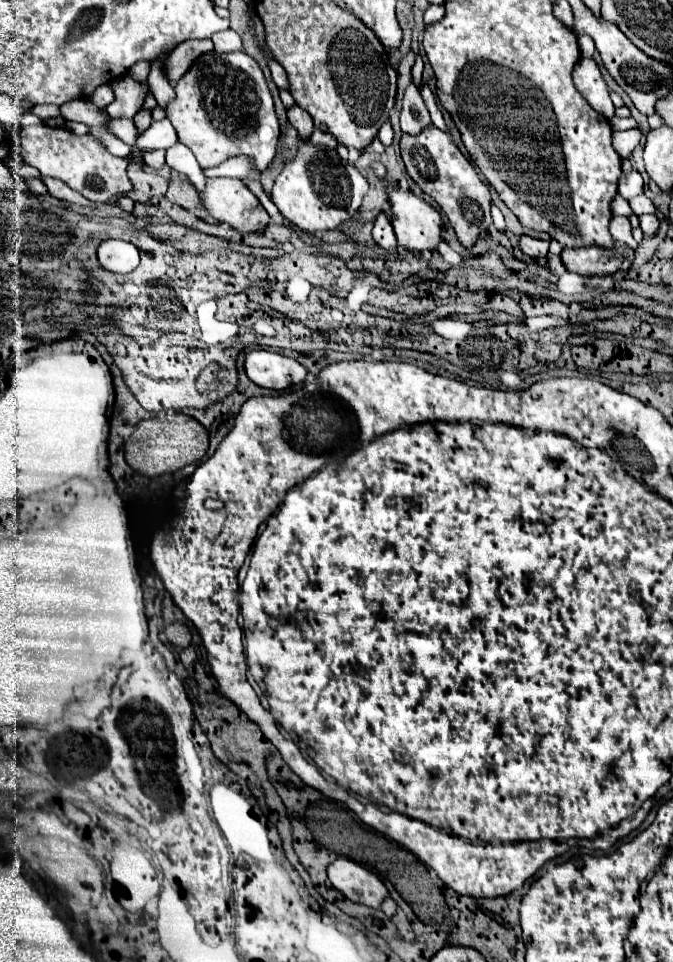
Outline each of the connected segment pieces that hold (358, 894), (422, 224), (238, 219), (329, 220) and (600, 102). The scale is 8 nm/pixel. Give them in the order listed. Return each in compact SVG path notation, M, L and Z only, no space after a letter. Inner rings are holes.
M336 858L328 866L328 878L332 886L340 890L348 900L368 908L380 908L382 900L388 896L386 886L372 870L348 858Z
M390 188L392 204L392 226L398 244L410 252L436 252L442 242L442 216L428 202L402 192L402 188Z
M208 178L206 190L200 196L218 222L230 224L240 234L262 232L270 222L268 212L242 180Z
M298 142L298 154L278 174L270 198L286 220L302 232L314 234L334 230L356 216L366 192L366 178L352 164L342 162L336 152L312 146L310 142Z
M582 58L576 64L574 84L578 92L592 104L594 110L602 112L608 120L614 116L614 104L608 94L608 84L604 82L598 64L592 58Z

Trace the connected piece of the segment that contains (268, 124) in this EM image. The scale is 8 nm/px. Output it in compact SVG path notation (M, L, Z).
M244 52L200 56L178 80L176 98L166 108L178 140L196 156L200 168L212 168L234 156L248 156L254 170L264 172L276 154L280 136L274 102L264 74L254 58Z

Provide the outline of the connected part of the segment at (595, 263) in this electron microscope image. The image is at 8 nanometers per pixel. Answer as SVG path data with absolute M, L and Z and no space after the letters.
M564 248L560 258L568 272L580 276L614 274L622 264L620 258L612 256L612 250L602 250L602 248L574 248L574 250Z

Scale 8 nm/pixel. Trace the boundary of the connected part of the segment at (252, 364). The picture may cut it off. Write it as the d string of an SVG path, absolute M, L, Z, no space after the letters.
M254 350L246 356L248 378L268 390L286 390L294 384L308 382L308 370L294 358L270 350Z

